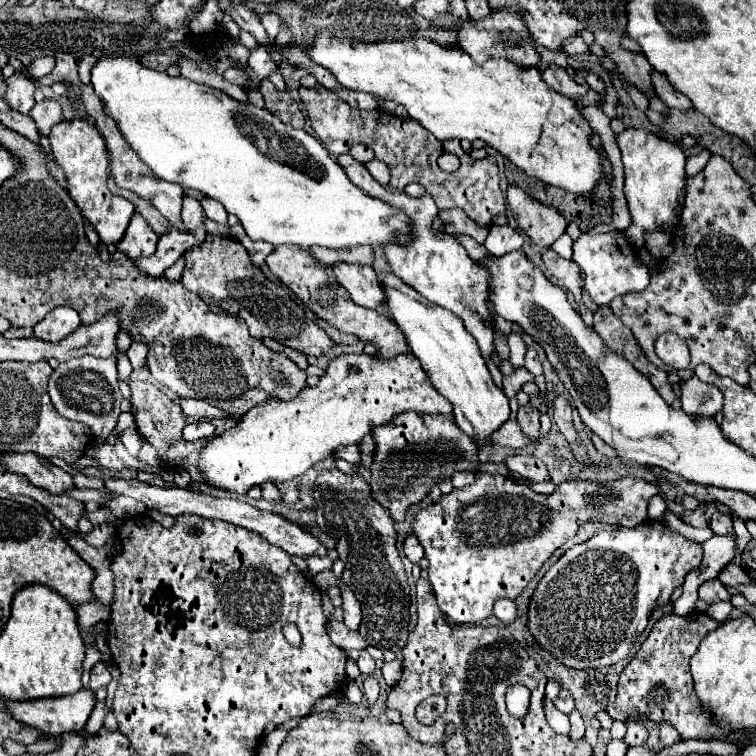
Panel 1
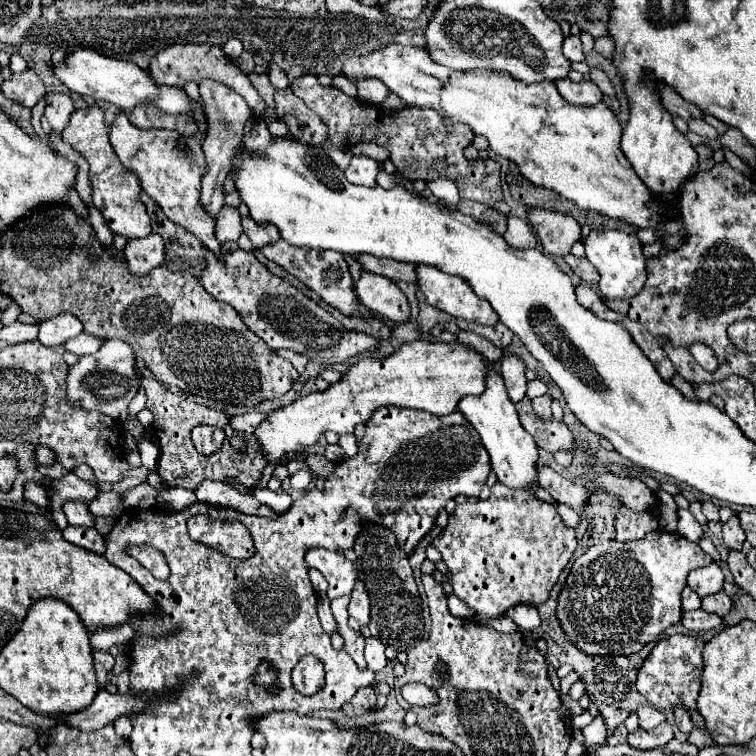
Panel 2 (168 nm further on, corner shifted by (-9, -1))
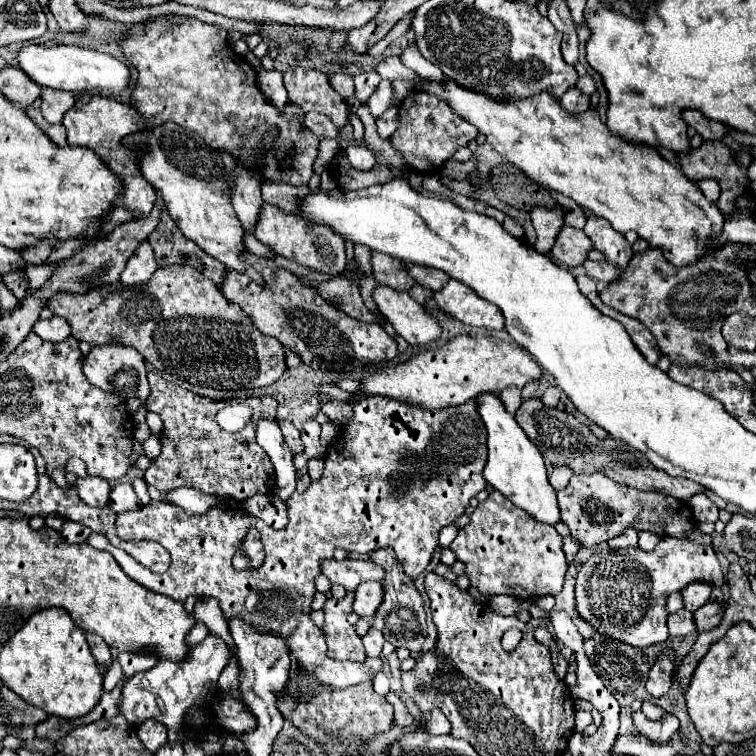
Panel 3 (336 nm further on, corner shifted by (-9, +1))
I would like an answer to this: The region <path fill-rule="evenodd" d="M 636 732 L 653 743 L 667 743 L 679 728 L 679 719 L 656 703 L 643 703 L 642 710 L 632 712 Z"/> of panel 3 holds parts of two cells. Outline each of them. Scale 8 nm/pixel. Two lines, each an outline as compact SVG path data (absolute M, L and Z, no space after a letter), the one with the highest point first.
M643 703L642 710L643 714L645 714L648 719L653 721L661 719L663 714L666 712L663 710L663 707L660 707L656 703Z
M643 710L632 712L632 715L636 732L646 736L653 743L667 743L669 739L672 739L674 733L680 729L679 719L668 712L665 712L661 719L655 721L648 719L643 714Z

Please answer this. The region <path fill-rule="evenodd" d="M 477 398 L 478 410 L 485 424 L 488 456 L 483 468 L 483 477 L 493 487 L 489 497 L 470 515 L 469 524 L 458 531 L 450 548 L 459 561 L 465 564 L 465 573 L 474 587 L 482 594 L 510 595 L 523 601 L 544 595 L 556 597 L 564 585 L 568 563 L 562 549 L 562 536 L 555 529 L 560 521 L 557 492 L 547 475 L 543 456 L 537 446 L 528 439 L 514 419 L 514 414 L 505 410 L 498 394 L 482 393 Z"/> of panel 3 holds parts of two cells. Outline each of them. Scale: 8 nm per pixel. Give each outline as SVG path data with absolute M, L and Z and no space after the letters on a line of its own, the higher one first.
M482 393L477 398L478 410L485 424L488 456L483 468L483 477L487 484L499 491L515 507L519 507L533 519L557 525L560 521L557 492L553 489L547 475L543 456L537 446L528 439L514 419L514 414L505 410L498 394Z
M497 490L470 515L469 524L458 531L450 548L465 564L465 573L482 594L510 595L523 601L544 595L556 597L564 585L568 563L562 549L562 536L554 525L533 519Z

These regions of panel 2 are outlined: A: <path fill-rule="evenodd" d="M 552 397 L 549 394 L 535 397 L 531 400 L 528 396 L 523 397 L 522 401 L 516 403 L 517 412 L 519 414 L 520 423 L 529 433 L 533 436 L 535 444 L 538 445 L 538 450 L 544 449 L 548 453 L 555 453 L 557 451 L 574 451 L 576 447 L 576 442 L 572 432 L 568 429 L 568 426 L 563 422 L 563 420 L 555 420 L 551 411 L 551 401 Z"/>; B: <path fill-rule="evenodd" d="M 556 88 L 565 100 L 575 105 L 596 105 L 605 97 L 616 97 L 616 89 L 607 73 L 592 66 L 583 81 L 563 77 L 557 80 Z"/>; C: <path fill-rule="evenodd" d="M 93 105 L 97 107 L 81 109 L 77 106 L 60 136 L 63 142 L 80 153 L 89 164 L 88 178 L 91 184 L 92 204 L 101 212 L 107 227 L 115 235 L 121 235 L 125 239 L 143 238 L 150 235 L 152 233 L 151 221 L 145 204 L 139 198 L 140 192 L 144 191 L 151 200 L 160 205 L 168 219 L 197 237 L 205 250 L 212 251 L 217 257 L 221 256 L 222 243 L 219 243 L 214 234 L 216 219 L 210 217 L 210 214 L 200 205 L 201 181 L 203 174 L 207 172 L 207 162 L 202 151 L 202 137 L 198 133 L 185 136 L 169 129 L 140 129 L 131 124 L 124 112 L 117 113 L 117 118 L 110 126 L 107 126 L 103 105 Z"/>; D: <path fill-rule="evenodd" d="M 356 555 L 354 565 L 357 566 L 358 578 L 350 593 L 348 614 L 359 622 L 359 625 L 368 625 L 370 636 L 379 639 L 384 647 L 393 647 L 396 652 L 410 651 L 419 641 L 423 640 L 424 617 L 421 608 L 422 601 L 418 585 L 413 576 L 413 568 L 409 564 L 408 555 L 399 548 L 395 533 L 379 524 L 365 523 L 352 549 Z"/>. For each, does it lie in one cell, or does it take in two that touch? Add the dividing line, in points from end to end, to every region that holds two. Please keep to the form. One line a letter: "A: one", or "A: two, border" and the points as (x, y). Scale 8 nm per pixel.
A: two, border (532, 400), (531, 407), (537, 416), (545, 420), (552, 418)
B: two, border (586, 77), (594, 82), (604, 97)
C: two, border (110, 126), (108, 131), (110, 145), (120, 163), (137, 178), (142, 190)
D: two, border (358, 577), (363, 583), (369, 598), (368, 624)

